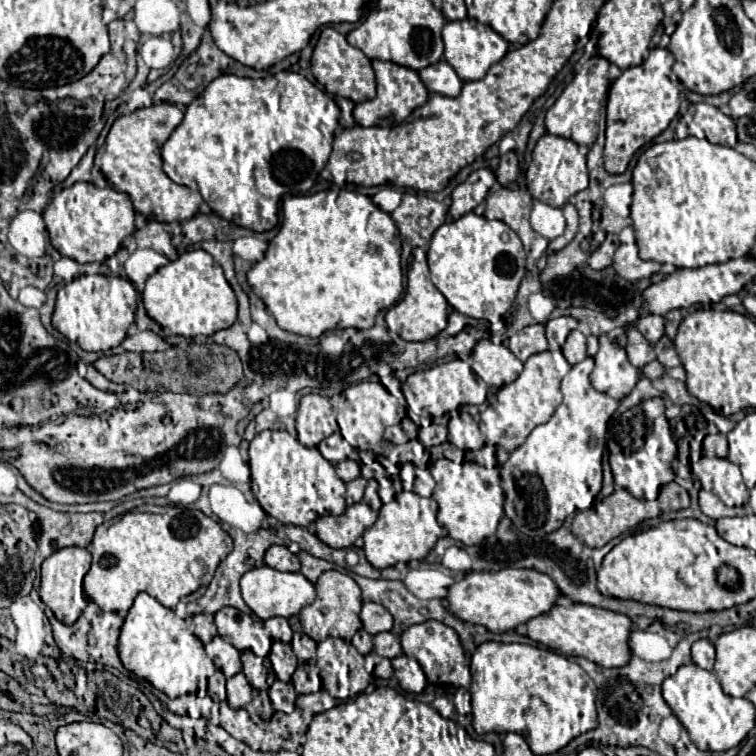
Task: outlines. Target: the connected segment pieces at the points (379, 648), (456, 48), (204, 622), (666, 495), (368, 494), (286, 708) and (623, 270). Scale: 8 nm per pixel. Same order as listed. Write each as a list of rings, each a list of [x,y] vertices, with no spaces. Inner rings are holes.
[[[380,632],[374,636],[374,652],[384,658],[396,658],[402,654],[402,646],[392,632]]]
[[[472,18],[456,20],[456,22],[446,22],[446,26],[442,30],[442,38],[444,38],[444,58],[458,72],[458,76],[464,82],[480,80],[488,72],[488,68],[492,64],[496,64],[496,62],[500,62],[504,58],[504,54],[508,52],[508,46],[510,46],[490,26],[480,24],[480,22],[472,20]]]
[[[196,614],[196,616],[194,616],[194,634],[196,634],[204,644],[208,644],[214,636],[218,636],[214,618],[212,618],[212,616],[206,616],[206,614]]]
[[[670,482],[660,488],[658,504],[662,510],[682,510],[690,506],[690,496],[682,486],[678,486],[676,482]]]
[[[368,480],[366,492],[364,492],[364,502],[366,502],[374,512],[380,510],[382,500],[380,500],[380,496],[378,496],[378,482],[376,482],[376,480]]]
[[[276,680],[272,686],[270,686],[270,700],[272,700],[272,706],[275,711],[294,712],[294,702],[296,702],[296,690],[290,682],[280,682]]]
[[[620,244],[618,252],[614,254],[614,270],[618,272],[618,276],[622,276],[624,280],[636,282],[640,278],[650,278],[652,274],[656,274],[662,264],[658,262],[646,262],[638,256],[638,246],[636,244]]]

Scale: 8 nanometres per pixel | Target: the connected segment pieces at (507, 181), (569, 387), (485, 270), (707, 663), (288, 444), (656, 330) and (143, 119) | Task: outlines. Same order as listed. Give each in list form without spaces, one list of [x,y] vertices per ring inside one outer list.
[[[508,152],[508,154],[502,154],[500,156],[500,164],[496,168],[496,180],[506,186],[506,188],[514,188],[516,186],[516,180],[518,180],[518,160],[516,160],[516,154],[514,152]]]
[[[592,358],[572,366],[572,370],[562,378],[564,400],[554,416],[546,424],[536,426],[526,442],[510,454],[500,470],[502,488],[506,494],[506,516],[512,520],[516,530],[526,536],[546,536],[558,530],[566,516],[588,510],[602,488],[606,430],[618,402],[592,388],[592,366]]]
[[[474,212],[464,214],[456,222],[446,222],[430,240],[428,264],[430,280],[452,308],[470,318],[487,320],[491,333],[503,332],[504,315],[526,274],[526,254],[518,234],[510,226],[476,216]]]
[[[702,638],[702,640],[696,640],[696,642],[692,644],[692,660],[694,660],[694,664],[698,664],[700,668],[712,670],[714,658],[716,658],[716,650],[714,650],[714,644],[712,644],[710,640]]]
[[[264,430],[250,442],[252,494],[264,512],[280,524],[310,526],[320,516],[340,516],[346,510],[346,484],[336,476],[334,466],[322,460],[316,448],[302,446],[284,430]]]
[[[646,314],[638,320],[636,328],[642,332],[642,336],[650,342],[656,344],[662,336],[664,336],[664,324],[662,324],[662,316],[658,314]]]
[[[154,104],[132,114],[120,116],[104,142],[104,148],[96,154],[94,164],[104,172],[106,180],[120,192],[128,194],[134,210],[144,214],[148,220],[158,222],[180,222],[188,220],[198,212],[198,206],[204,202],[200,192],[172,182],[162,170],[160,148],[182,122],[184,114],[174,104]]]

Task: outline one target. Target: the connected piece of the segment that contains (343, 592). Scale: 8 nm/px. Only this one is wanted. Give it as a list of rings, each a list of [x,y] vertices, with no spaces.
[[[328,570],[324,574],[320,574],[320,578],[316,580],[314,586],[316,586],[316,600],[310,606],[302,608],[302,612],[298,614],[304,634],[308,634],[314,642],[322,642],[328,636],[352,640],[352,636],[362,628],[362,620],[360,620],[362,592],[360,592],[360,586],[348,574],[338,572],[338,570]]]

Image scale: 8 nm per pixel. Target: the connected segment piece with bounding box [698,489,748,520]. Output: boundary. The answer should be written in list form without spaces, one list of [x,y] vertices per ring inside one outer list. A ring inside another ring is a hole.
[[[703,489],[699,492],[698,503],[702,512],[712,520],[735,514],[736,516],[746,516],[748,514],[748,505],[741,506],[740,508],[726,506],[716,494],[706,492]]]

